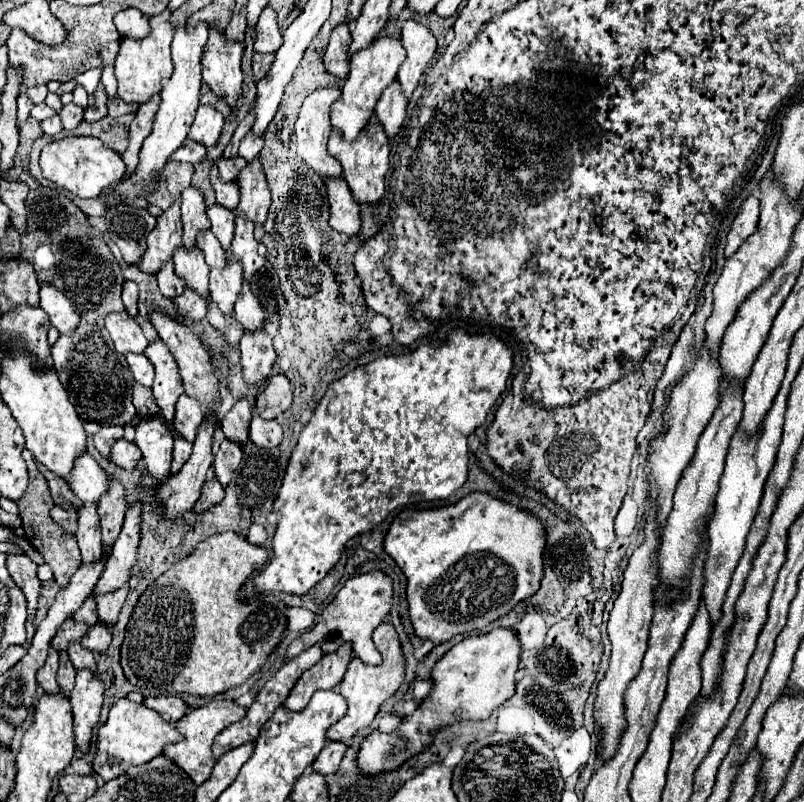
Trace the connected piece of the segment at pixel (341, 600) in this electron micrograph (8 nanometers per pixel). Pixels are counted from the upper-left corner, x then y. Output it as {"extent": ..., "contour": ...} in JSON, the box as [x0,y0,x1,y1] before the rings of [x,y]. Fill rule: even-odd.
{"extent":[287,570,393,664],"contour":[[[373,570],[367,574],[353,576],[345,582],[345,586],[333,598],[333,602],[323,610],[321,620],[307,634],[301,634],[291,642],[291,646],[287,648],[287,660],[295,658],[297,654],[301,654],[303,650],[307,650],[317,642],[323,646],[323,652],[335,652],[335,648],[339,648],[341,644],[353,642],[355,656],[359,656],[369,664],[379,664],[381,656],[375,644],[371,642],[371,636],[375,628],[383,622],[383,618],[391,612],[391,608],[393,608],[393,580],[385,572]]]}

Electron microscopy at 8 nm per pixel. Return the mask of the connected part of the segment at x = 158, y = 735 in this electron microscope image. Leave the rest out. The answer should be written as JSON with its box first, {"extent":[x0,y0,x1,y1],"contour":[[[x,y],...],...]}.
{"extent":[93,698,181,780],"contour":[[[119,698],[111,710],[107,722],[99,728],[97,738],[97,756],[93,758],[93,770],[103,780],[113,780],[115,776],[121,776],[129,770],[129,766],[139,766],[155,756],[163,754],[163,748],[167,744],[179,742],[181,732],[175,728],[175,724],[163,720],[155,710],[147,708],[145,704],[133,702],[129,698]]]}

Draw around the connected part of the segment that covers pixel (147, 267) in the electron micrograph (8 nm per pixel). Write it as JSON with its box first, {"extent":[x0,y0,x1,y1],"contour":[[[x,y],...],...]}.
{"extent":[139,200,181,276],"contour":[[[179,200],[171,204],[169,210],[165,210],[157,218],[155,230],[147,236],[147,250],[143,254],[143,260],[139,262],[139,270],[147,276],[155,276],[163,264],[167,264],[173,258],[173,252],[181,248],[181,212],[179,212]]]}

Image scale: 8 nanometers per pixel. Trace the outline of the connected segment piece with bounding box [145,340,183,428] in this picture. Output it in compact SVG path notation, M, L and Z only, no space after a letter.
M157 340L147 346L145 356L155 366L155 384L153 384L153 396L161 408L161 416L165 418L167 426L173 426L173 414L177 398L183 394L183 380L179 376L177 364L169 352L169 348Z

